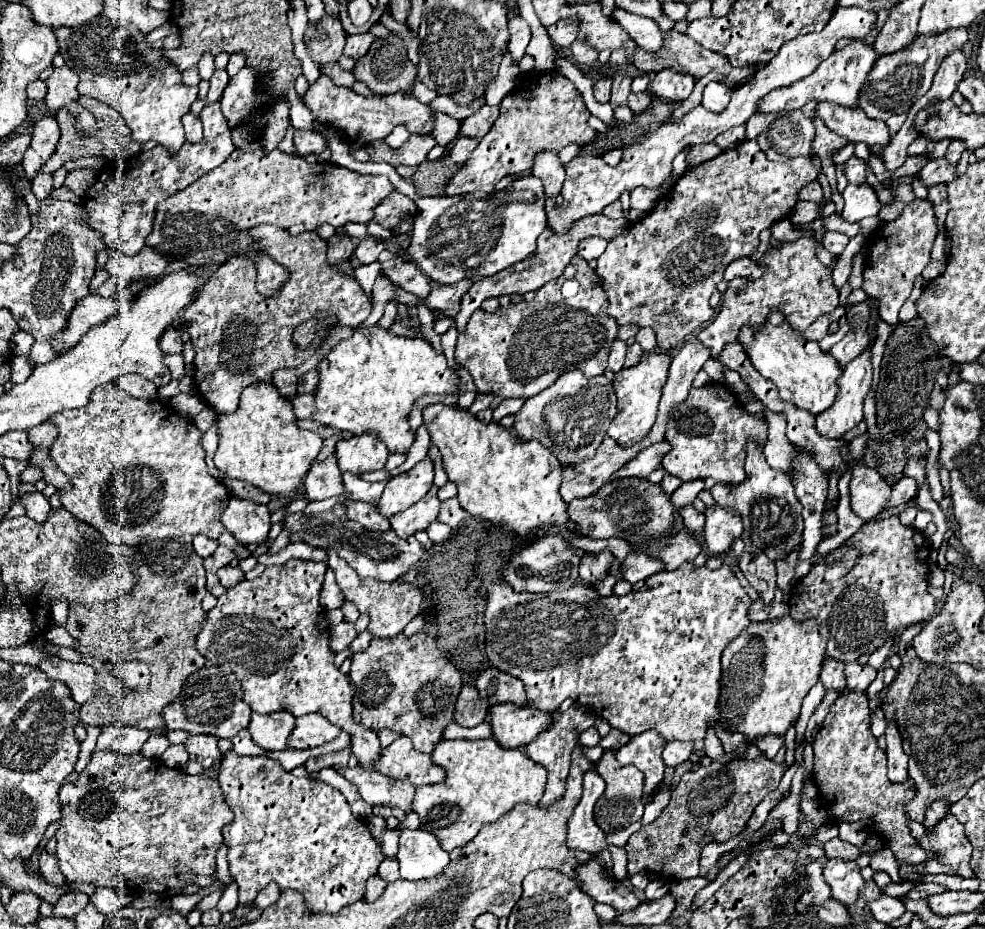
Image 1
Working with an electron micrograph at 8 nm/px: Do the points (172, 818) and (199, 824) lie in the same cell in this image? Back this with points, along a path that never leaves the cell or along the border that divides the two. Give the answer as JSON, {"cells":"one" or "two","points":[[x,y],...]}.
{"cells":"one","points":[[188,818]]}

